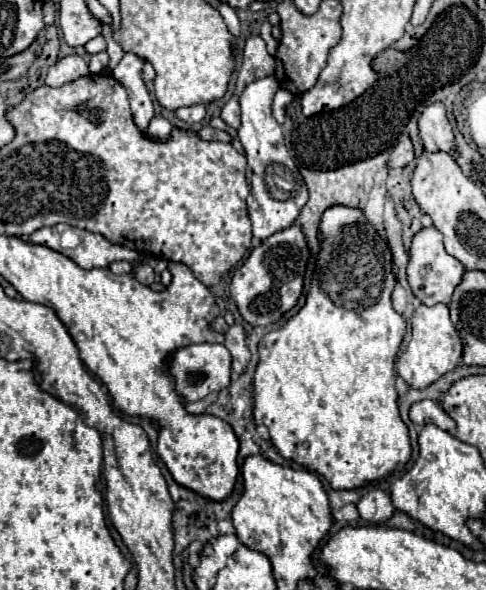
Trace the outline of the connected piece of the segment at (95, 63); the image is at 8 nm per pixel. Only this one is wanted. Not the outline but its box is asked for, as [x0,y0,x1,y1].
[88,51,108,73]

